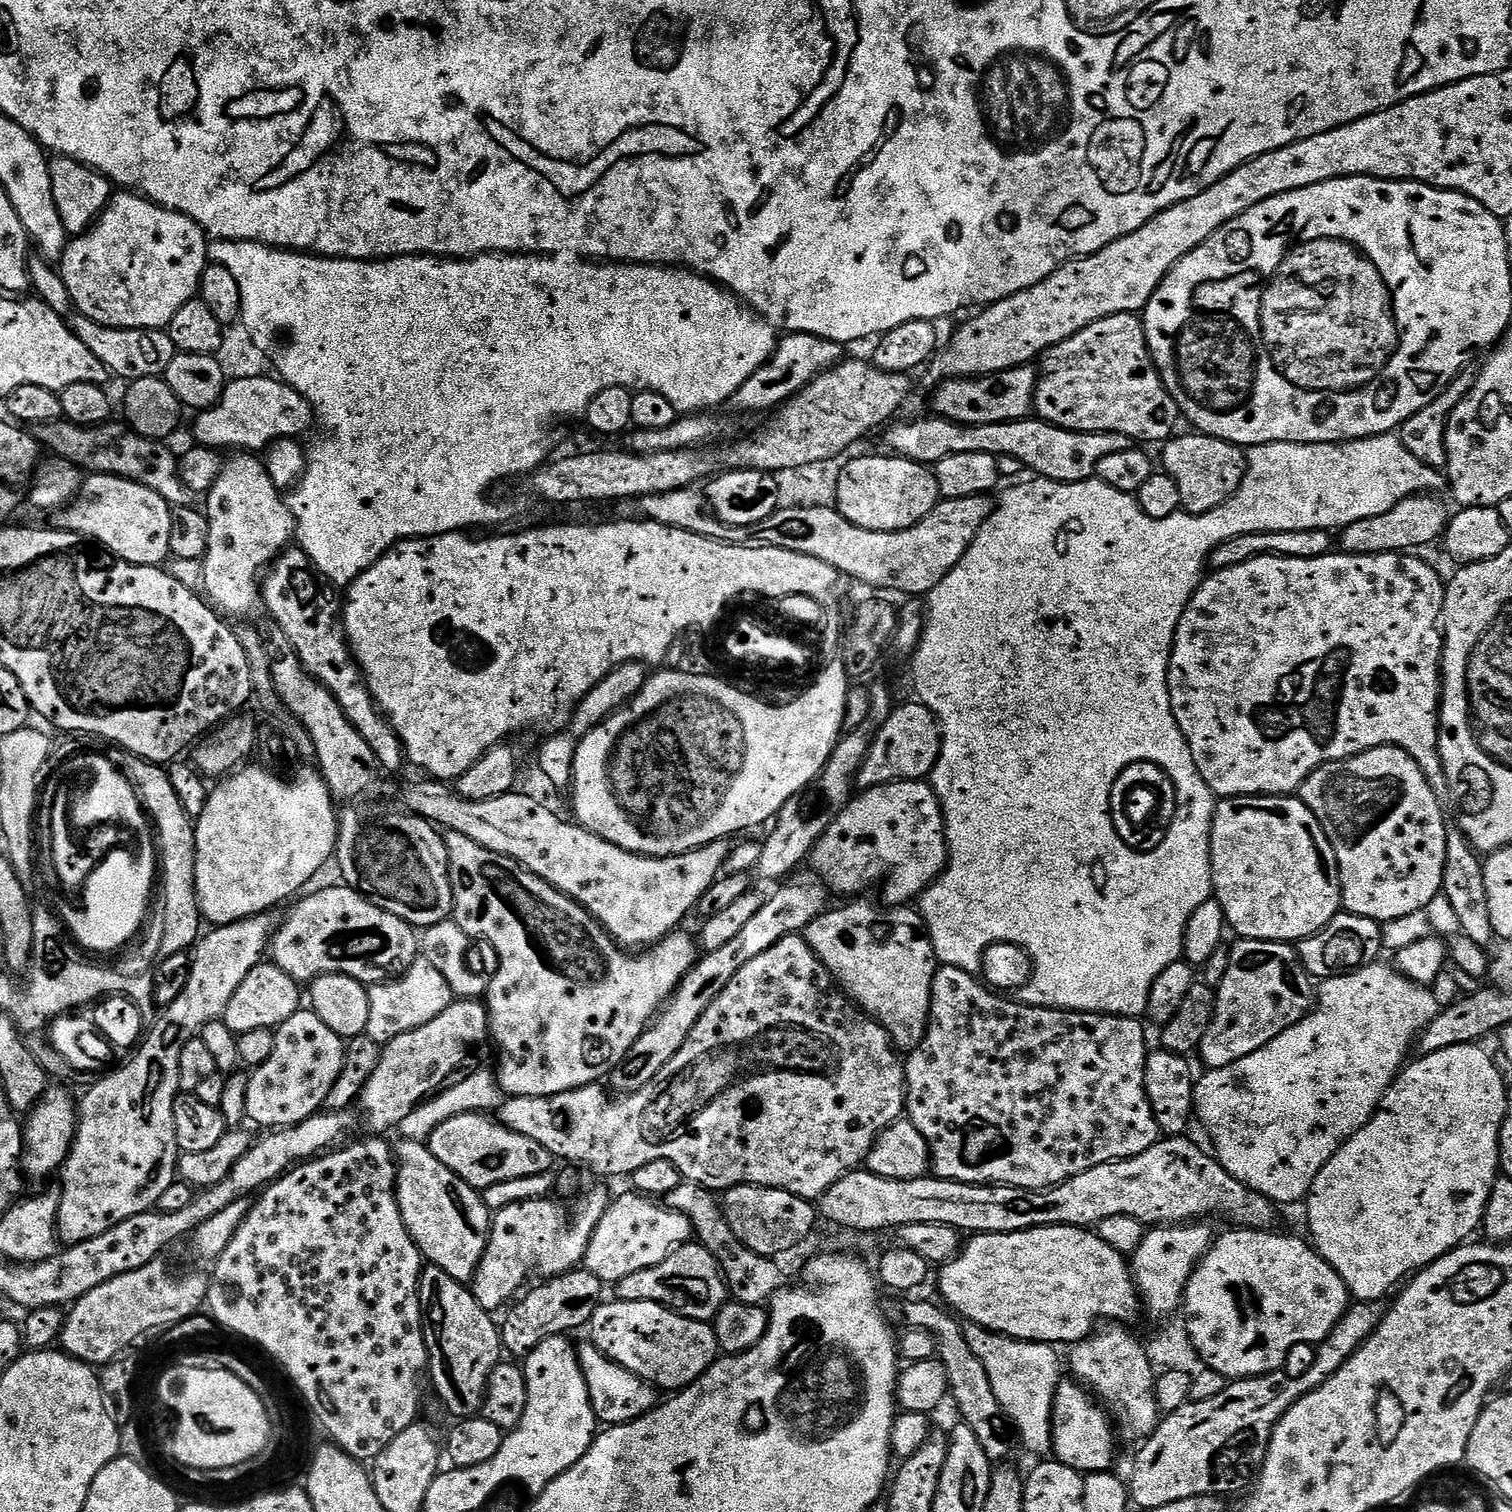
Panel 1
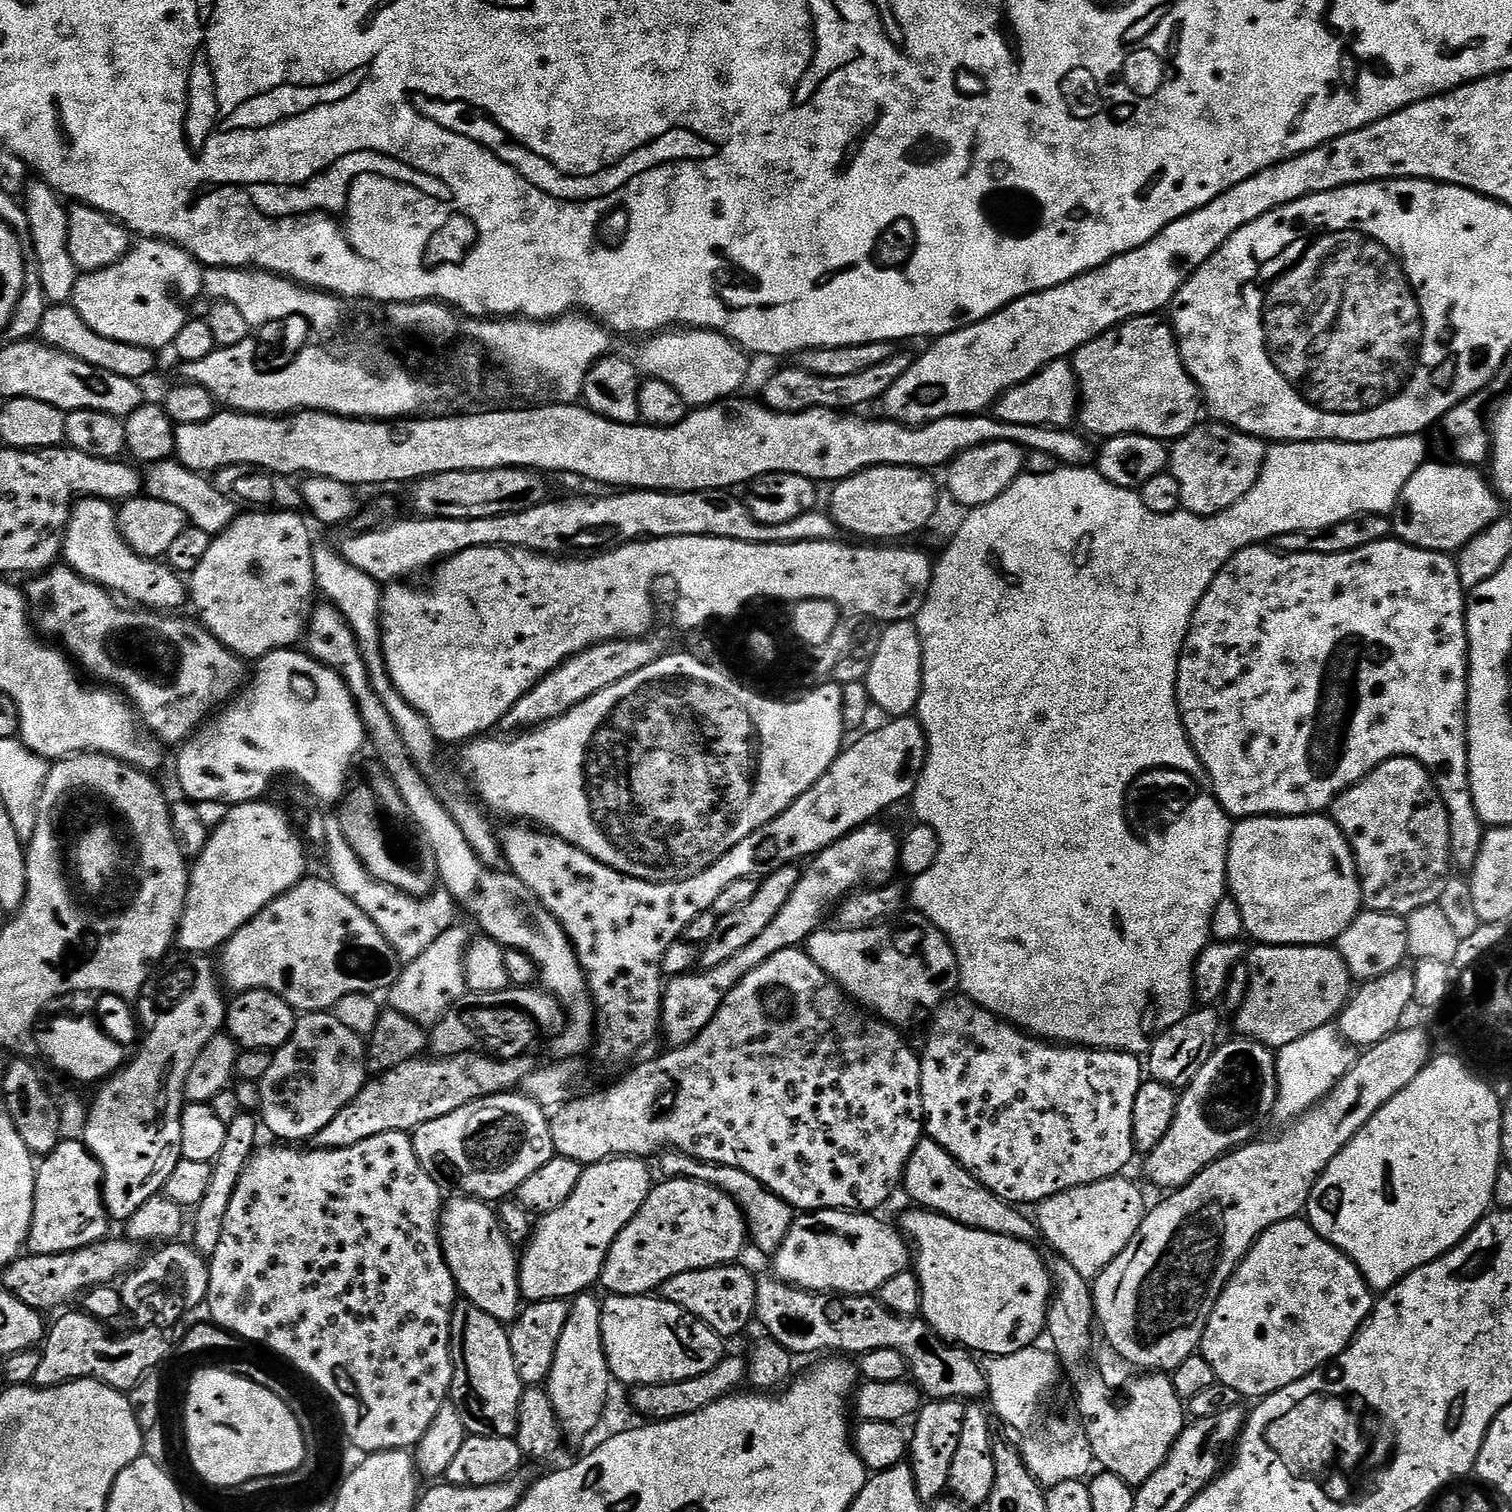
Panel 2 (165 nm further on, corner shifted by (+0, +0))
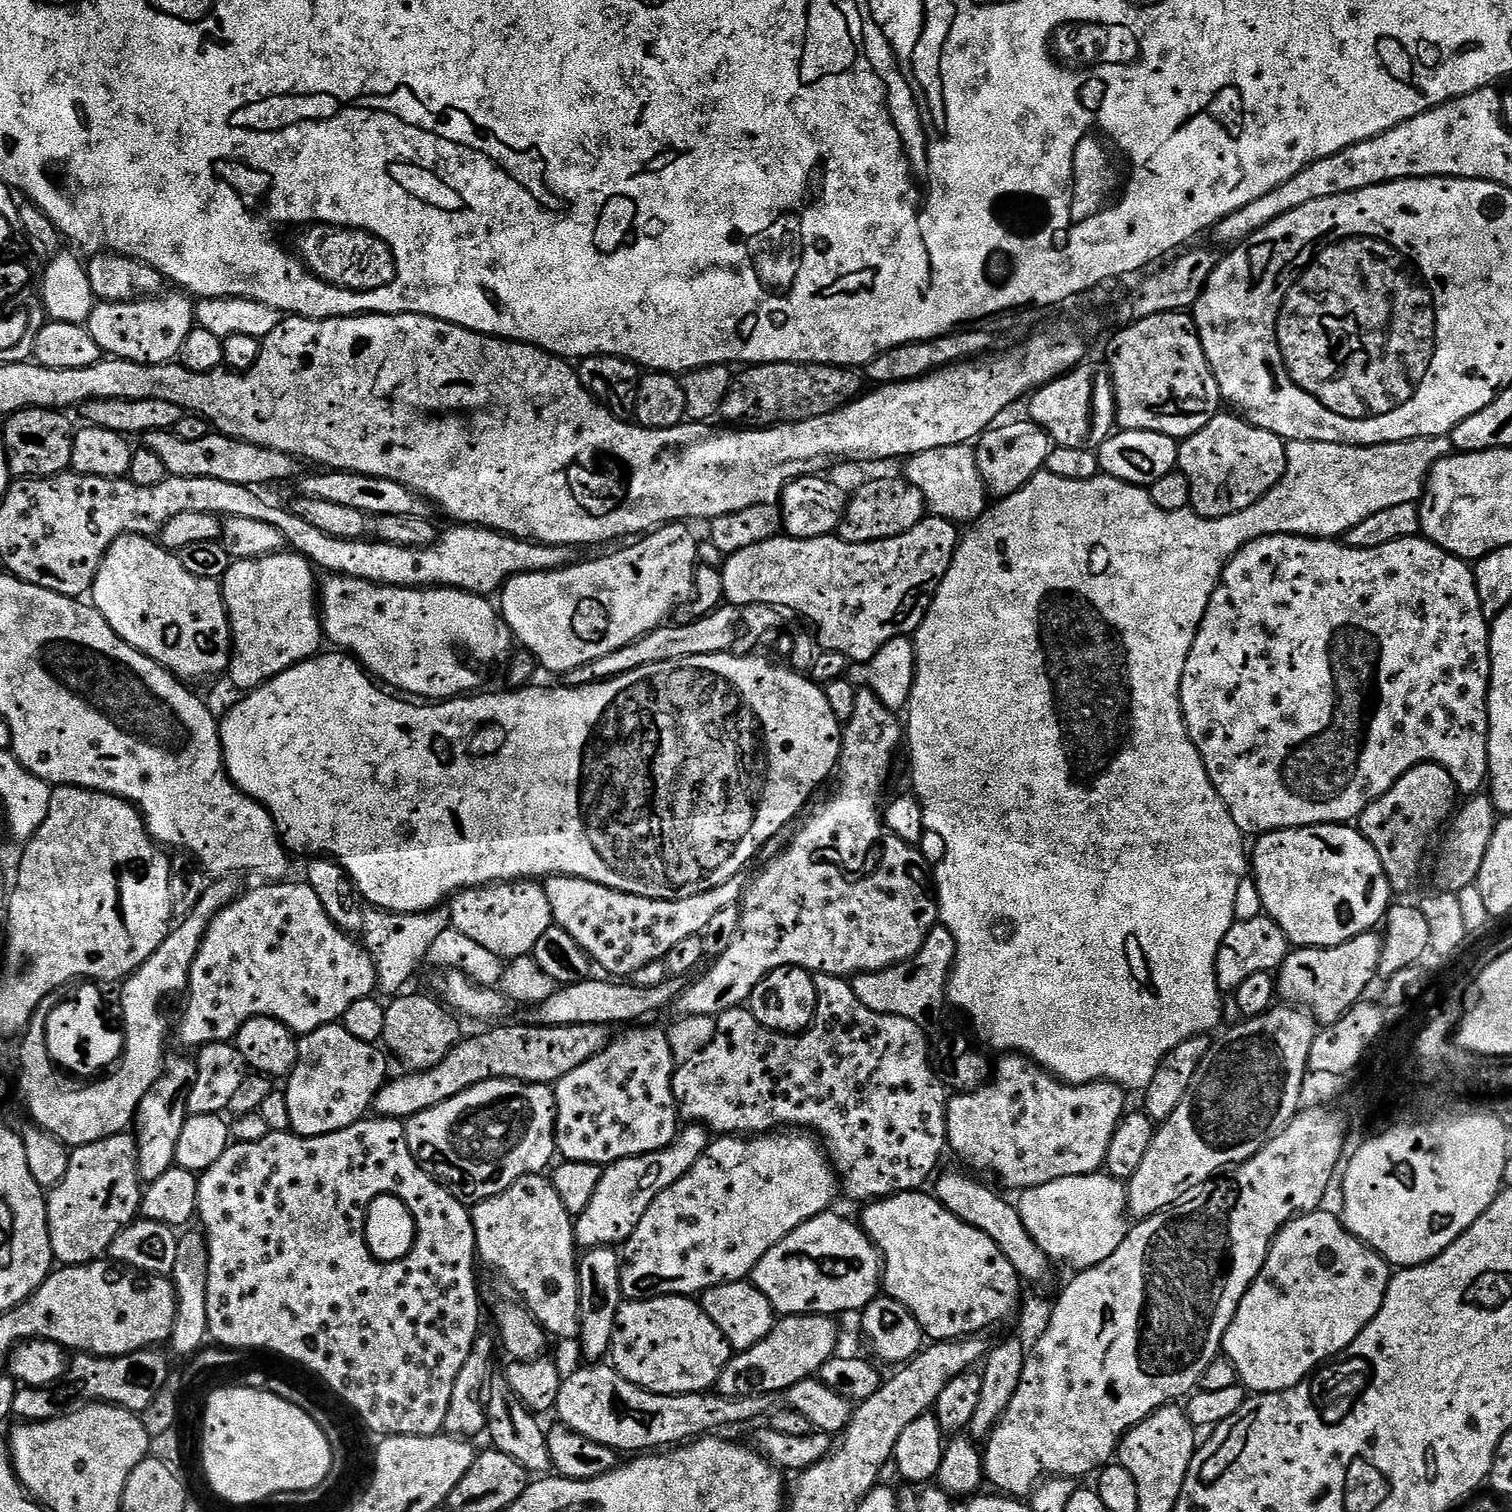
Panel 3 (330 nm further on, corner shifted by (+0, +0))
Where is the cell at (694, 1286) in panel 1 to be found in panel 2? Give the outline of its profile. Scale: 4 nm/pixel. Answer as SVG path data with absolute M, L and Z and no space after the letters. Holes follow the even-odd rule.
M739 1263L723 1264L717 1268L678 1274L666 1281L658 1292L663 1299L674 1302L674 1306L682 1306L691 1316L706 1322L706 1326L721 1338L736 1336L747 1330L756 1314L757 1277L740 1267Z

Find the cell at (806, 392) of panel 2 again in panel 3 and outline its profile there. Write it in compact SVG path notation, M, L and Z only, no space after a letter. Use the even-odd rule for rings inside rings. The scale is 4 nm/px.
M753 364L745 367L741 376L737 375L732 381L732 385L728 388L726 398L722 402L719 410L721 417L725 416L727 423L732 426L743 426L744 428L771 428L773 424L793 424L799 420L806 418L818 418L822 414L830 414L834 410L838 410L842 406L846 406L857 396L861 395L860 380L862 384L862 376L859 371L851 368L839 368L836 364Z

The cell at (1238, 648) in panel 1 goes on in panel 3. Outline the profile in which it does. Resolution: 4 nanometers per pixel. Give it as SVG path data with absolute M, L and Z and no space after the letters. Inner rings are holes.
M1263 536L1250 542L1233 560L1224 567L1220 575L1220 583L1216 585L1214 594L1206 606L1206 614L1198 626L1198 634L1194 638L1194 646L1190 646L1190 654L1186 658L1186 670L1182 670L1182 686L1180 687L1180 705L1184 715L1184 724L1188 728L1190 742L1198 750L1202 762L1206 766L1206 774L1214 786L1216 793L1222 798L1230 818L1234 818L1234 826L1248 838L1259 838L1267 832L1277 832L1287 828L1305 828L1315 824L1348 824L1355 821L1364 812L1370 802L1382 798L1406 770L1419 764L1437 764L1445 768L1454 778L1457 789L1464 794L1476 794L1485 787L1488 779L1488 687L1490 686L1490 646L1488 634L1490 621L1482 614L1482 602L1476 589L1476 574L1469 561L1461 560L1459 556L1442 550L1438 545L1420 536L1411 536L1390 542L1377 548L1350 548L1343 542L1332 538L1313 538L1311 536Z

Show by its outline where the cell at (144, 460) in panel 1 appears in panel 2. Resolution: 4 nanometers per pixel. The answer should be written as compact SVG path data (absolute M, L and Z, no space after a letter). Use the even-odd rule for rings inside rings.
M175 458L147 465L142 476L142 488L154 499L170 502L170 506L178 506L178 510L186 514L191 527L206 530L206 534L211 537L226 530L238 515L236 503L222 494L222 490L218 490L218 486L205 473L190 470Z

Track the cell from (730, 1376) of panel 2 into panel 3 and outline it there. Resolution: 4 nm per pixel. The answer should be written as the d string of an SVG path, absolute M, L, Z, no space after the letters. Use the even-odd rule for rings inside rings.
M780 1316L771 1334L750 1350L737 1352L726 1362L716 1380L715 1391L726 1398L783 1394L794 1382L815 1377L828 1360L837 1355L840 1328L830 1316Z

